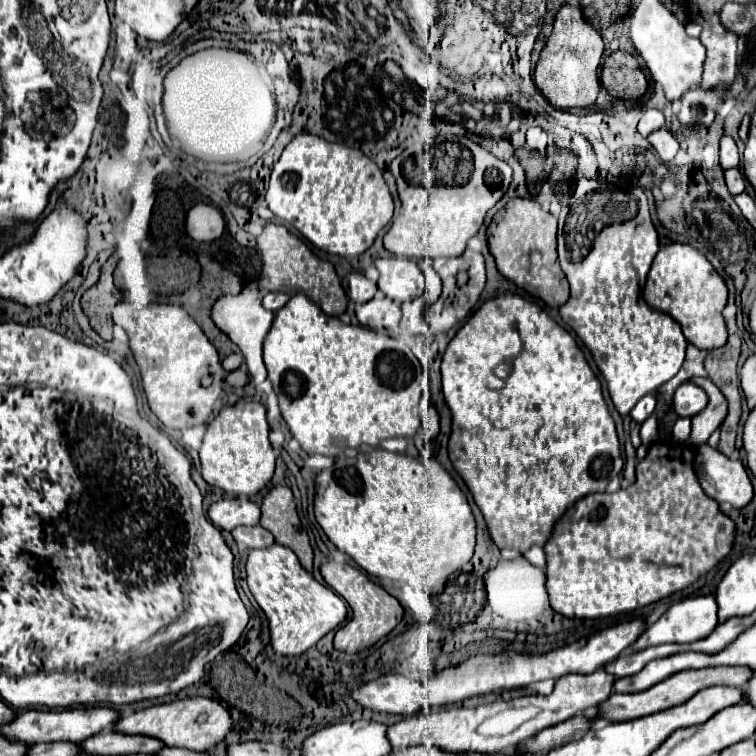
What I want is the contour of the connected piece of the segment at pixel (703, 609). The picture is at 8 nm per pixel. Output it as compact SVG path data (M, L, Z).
M713 596L691 598L671 606L653 626L649 626L633 644L633 650L645 650L667 642L695 642L717 626L717 606Z

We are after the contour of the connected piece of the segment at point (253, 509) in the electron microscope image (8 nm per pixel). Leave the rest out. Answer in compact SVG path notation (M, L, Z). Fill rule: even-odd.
M223 498L209 506L209 518L217 528L233 530L235 526L257 526L259 524L259 506L249 498Z

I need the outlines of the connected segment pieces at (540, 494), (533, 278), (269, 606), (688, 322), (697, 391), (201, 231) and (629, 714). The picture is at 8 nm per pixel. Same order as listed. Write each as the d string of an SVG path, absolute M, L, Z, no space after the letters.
M505 294L499 298L487 300L459 328L455 338L449 342L447 352L443 354L443 362L441 362L441 376L443 376L441 382L443 382L445 402L453 416L453 426L451 426L451 436L449 436L449 458L457 472L459 472L459 464L461 464L461 478L465 480L467 488L471 490L475 504L483 512L489 534L497 548L501 548L501 550L511 548L511 550L519 550L521 554L525 554L533 544L543 546L549 540L555 522L567 512L569 506L573 506L577 500L585 498L587 494L605 492L609 480L621 472L623 458L621 458L621 450L619 450L619 438L615 432L615 422L603 400L601 384L599 384L597 376L589 368L589 364L587 364L581 348L573 340L573 336L565 328L561 328L547 312L543 312L535 302L529 302L517 294Z
M509 200L493 216L487 228L487 240L497 268L507 280L541 298L549 308L559 308L569 300L569 282L557 262L557 218L545 212L535 200Z
M273 544L248 550L247 584L269 620L271 646L275 652L283 656L299 656L347 618L345 598L329 586L319 584L289 548Z
M669 244L659 250L643 290L645 302L655 310L673 316L681 324L687 342L701 350L713 350L727 342L727 326L723 318L727 294L727 284L715 272L711 262L687 244Z
M693 382L681 384L673 394L673 408L677 416L695 416L707 406L707 394Z
M195 204L187 212L187 234L197 242L217 240L225 230L223 214L211 204Z
M719 666L719 668L707 668L707 670L683 670L679 674L673 674L671 678L651 686L649 690L637 692L637 694L611 694L599 708L595 718L597 720L607 720L607 722L627 722L635 720L647 714L655 714L673 706L679 706L687 702L691 696L695 696L699 690L715 686L715 684L725 684L725 686L735 686L743 688L747 684L747 678L751 678L751 670L741 668L741 666Z

